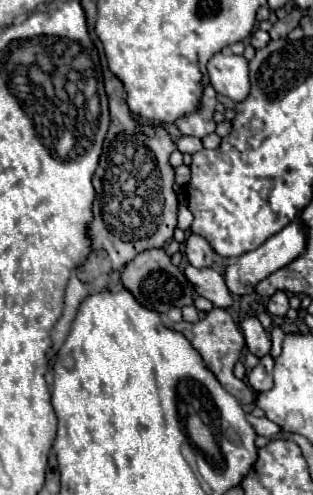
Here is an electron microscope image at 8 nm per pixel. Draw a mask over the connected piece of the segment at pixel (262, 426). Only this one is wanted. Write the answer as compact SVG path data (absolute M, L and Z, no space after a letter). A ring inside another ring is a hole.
M246 415L246 419L250 421L250 425L256 429L256 433L258 435L262 435L262 437L274 437L274 423L270 421L270 419L266 419L266 417L262 417L262 419L258 419L258 417L254 417L254 415Z

